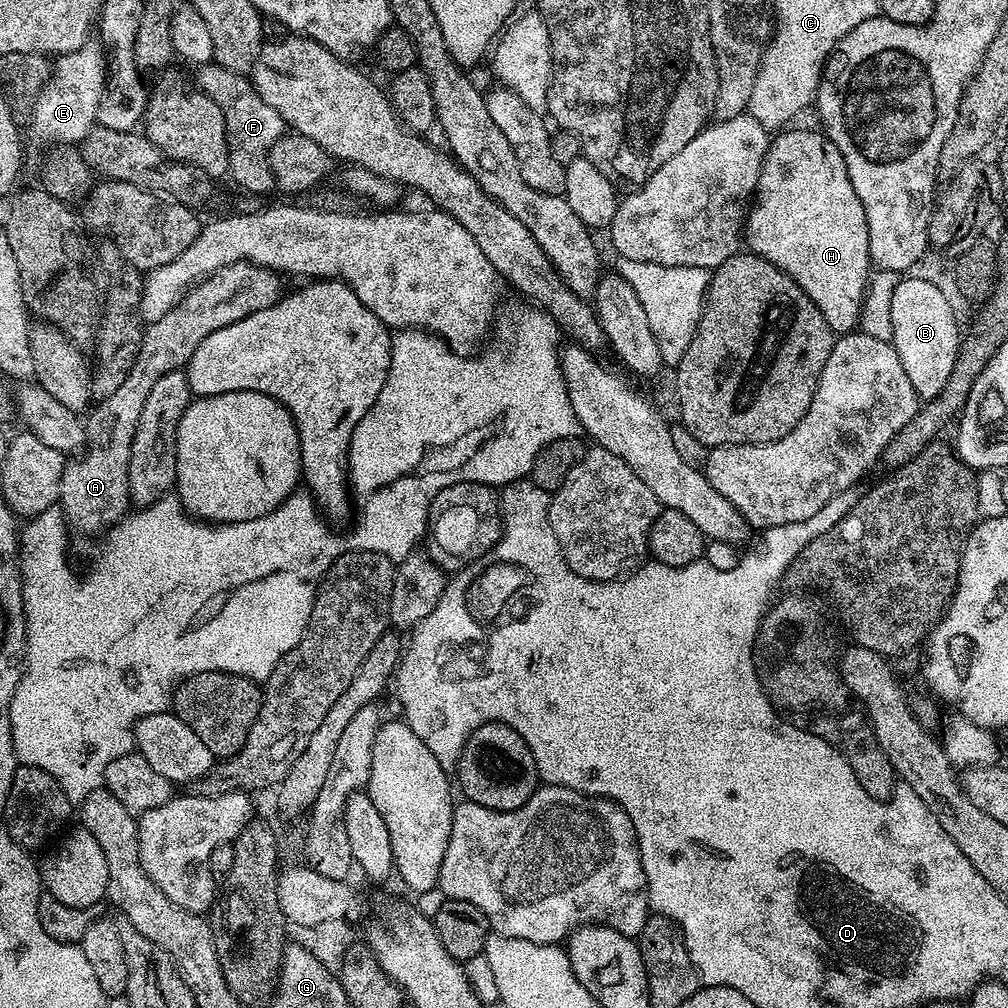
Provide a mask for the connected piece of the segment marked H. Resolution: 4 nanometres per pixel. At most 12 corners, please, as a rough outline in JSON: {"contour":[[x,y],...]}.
{"contour":[[815,127],[771,137],[742,236],[860,323],[866,214]]}

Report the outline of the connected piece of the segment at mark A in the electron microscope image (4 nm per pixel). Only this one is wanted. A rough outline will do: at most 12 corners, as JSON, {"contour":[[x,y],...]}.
{"contour":[[247,260],[191,285],[143,329],[126,382],[87,413],[62,470],[75,535],[129,511],[130,446],[154,382],[198,342],[282,295]]}

